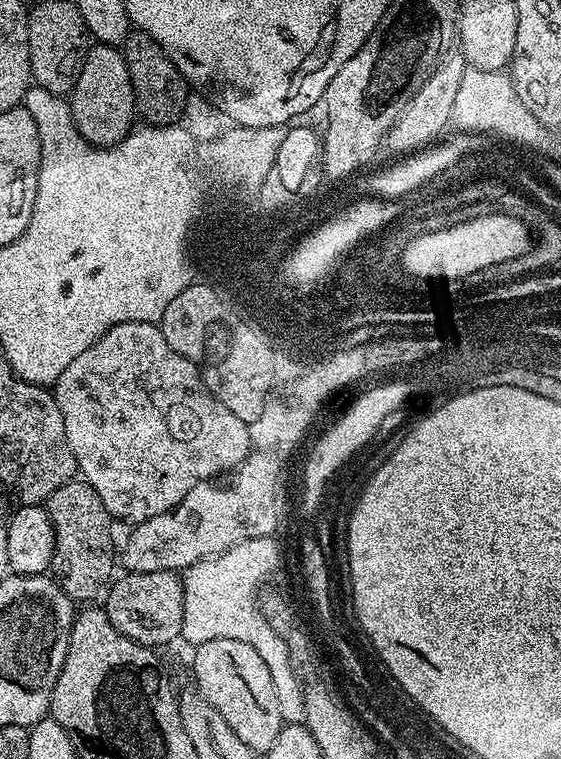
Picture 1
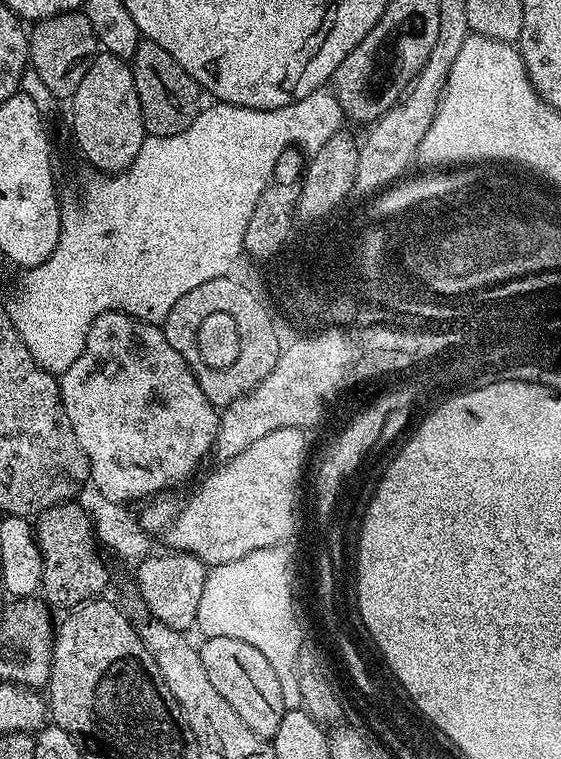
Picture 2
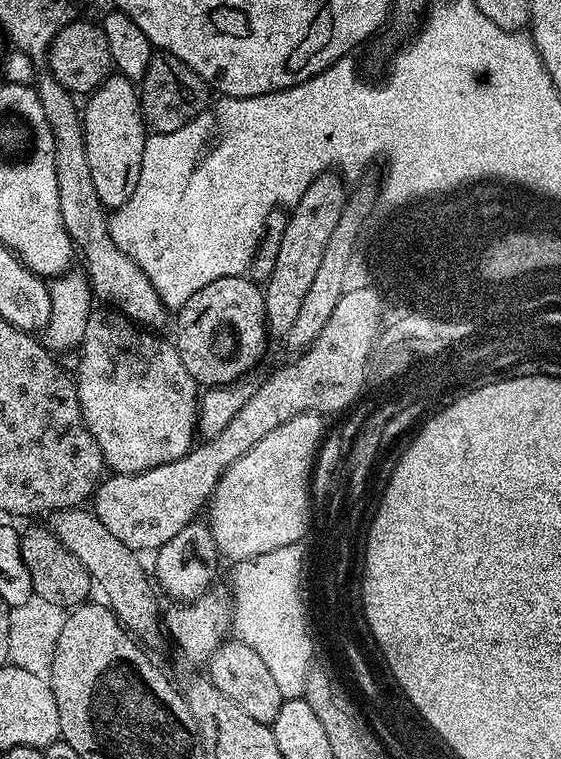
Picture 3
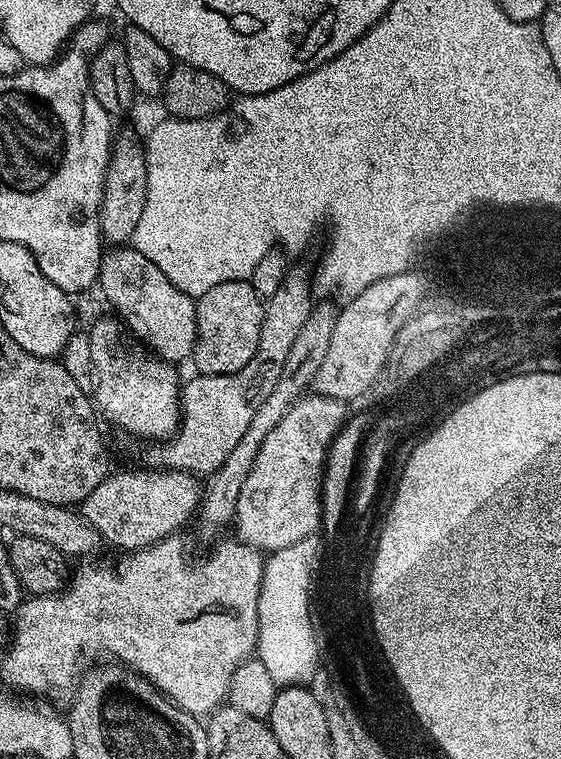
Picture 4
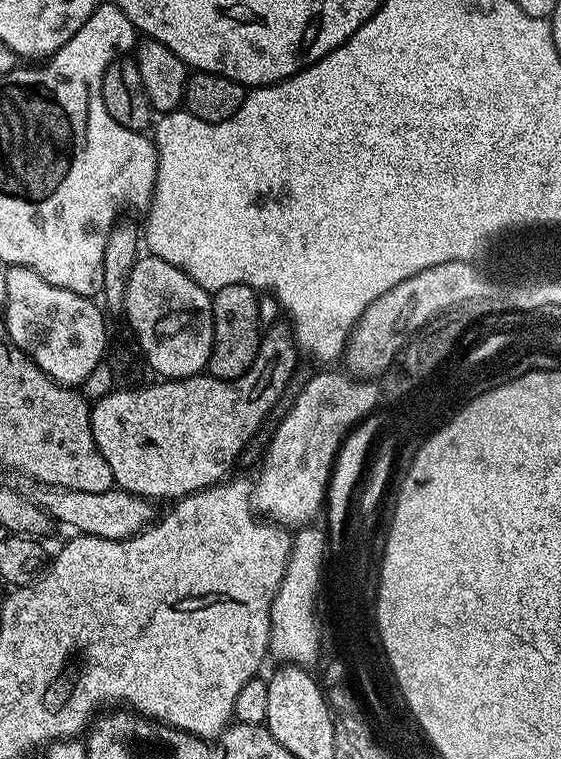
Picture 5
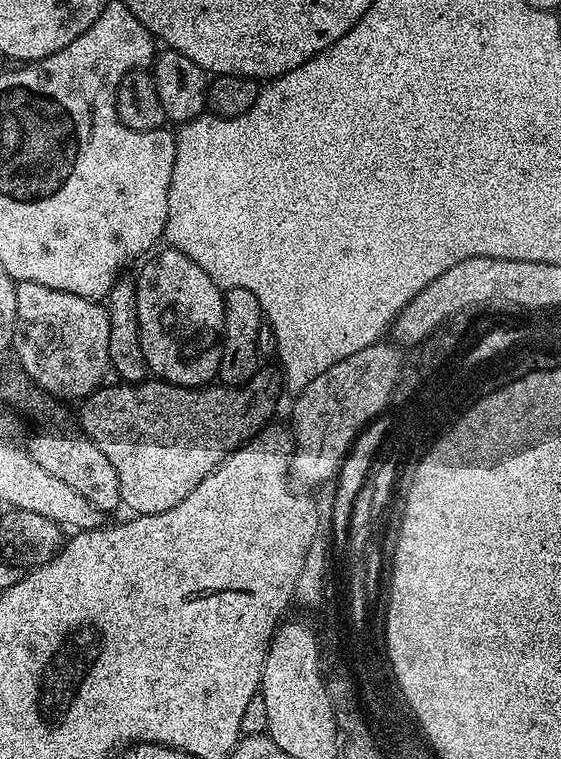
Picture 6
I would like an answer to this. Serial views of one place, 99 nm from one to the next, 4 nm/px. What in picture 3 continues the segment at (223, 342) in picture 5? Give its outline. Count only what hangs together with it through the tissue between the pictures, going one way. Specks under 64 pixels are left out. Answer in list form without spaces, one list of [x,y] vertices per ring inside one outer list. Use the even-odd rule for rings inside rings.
[[[227,276],[212,283],[212,287],[192,297],[193,302],[184,308],[184,315],[174,324],[176,336],[174,343],[182,358],[182,366],[190,370],[190,374],[200,386],[219,386],[231,384],[239,380],[246,371],[252,369],[260,351],[264,348],[266,337],[266,321],[264,319],[264,294],[256,280],[243,276]],[[200,320],[204,320],[204,328],[200,331]],[[218,326],[230,326],[236,331],[236,348],[234,357],[228,345],[218,344],[214,338],[214,330]]]

